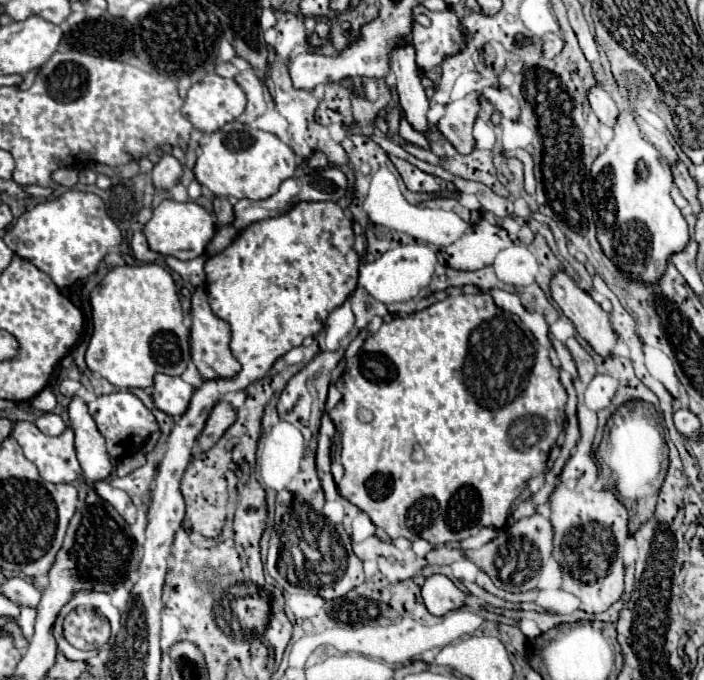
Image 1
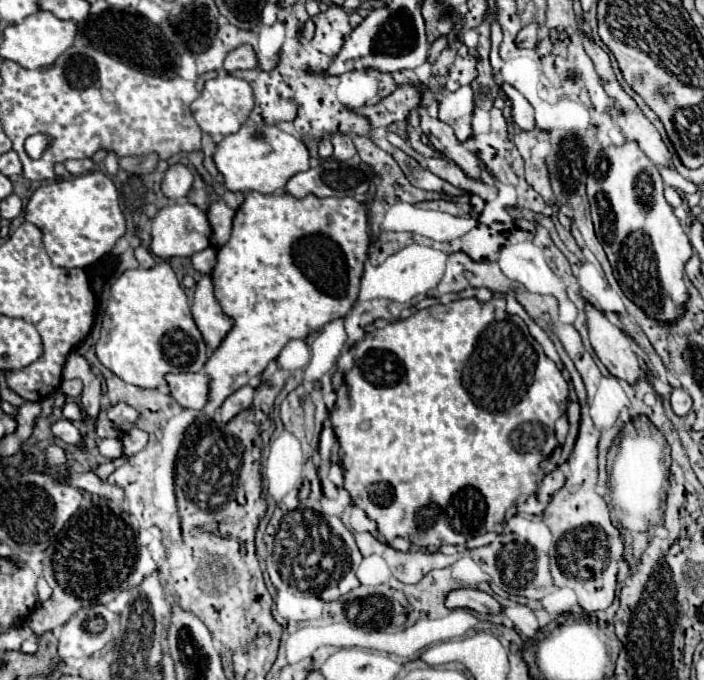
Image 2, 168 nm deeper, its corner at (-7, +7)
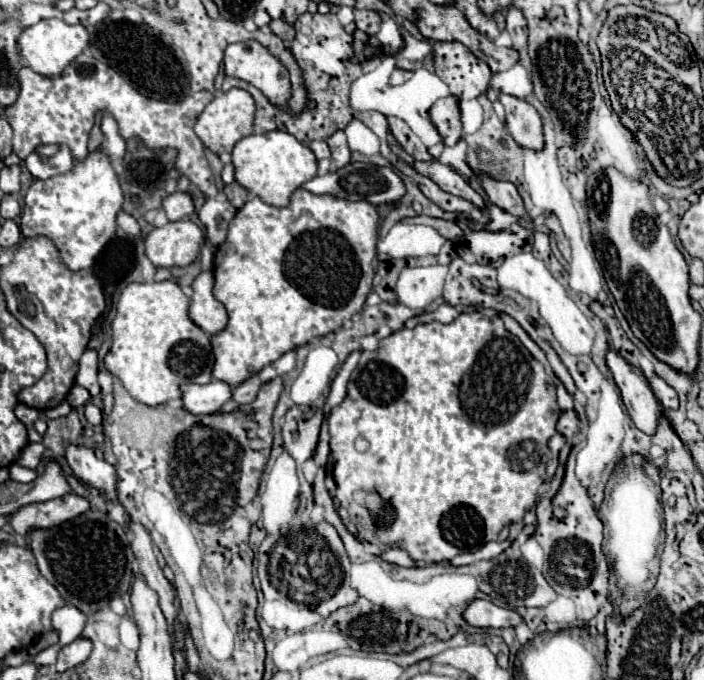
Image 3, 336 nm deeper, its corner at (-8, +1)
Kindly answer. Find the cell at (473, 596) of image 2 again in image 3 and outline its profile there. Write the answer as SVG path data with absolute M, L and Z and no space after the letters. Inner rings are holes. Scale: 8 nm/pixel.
M474 600L464 610L464 620L476 628L506 628L516 626L522 622L522 618L514 610L500 608L492 604L490 600Z

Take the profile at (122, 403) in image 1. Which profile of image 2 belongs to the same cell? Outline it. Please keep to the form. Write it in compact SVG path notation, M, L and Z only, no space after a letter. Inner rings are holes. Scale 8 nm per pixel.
M117 404L113 408L109 408L109 418L123 430L127 432L129 428L133 428L133 422L137 420L137 412L127 406L127 404Z

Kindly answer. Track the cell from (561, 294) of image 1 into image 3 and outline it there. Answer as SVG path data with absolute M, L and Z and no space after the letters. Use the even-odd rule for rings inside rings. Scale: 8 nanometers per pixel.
M608 348L608 352L606 352L606 366L610 368L614 382L618 384L618 388L622 392L624 406L626 406L630 418L634 420L634 424L642 432L654 434L660 406L658 406L658 400L656 400L654 392L650 390L646 378L638 376L634 372L632 364L628 360L624 360L612 348Z

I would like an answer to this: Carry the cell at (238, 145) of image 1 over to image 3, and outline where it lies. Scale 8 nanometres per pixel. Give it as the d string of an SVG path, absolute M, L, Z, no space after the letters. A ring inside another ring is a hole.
M272 130L266 134L250 134L236 142L232 150L232 166L236 182L250 194L260 196L266 204L286 206L290 194L300 188L300 184L316 176L316 156L314 152L300 144L292 134L282 130Z

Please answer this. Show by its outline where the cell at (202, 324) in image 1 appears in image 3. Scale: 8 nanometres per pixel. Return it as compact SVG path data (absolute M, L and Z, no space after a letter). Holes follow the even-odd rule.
M202 272L192 282L194 296L190 300L190 320L210 336L222 332L228 324L226 308L214 298L212 288L214 288L212 272Z

